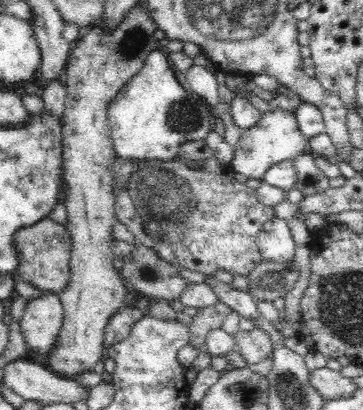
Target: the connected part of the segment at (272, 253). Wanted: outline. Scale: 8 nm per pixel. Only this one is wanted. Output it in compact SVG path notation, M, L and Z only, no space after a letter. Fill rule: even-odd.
M279 217L268 220L260 230L259 247L264 260L292 261L296 242L293 240L288 220Z

